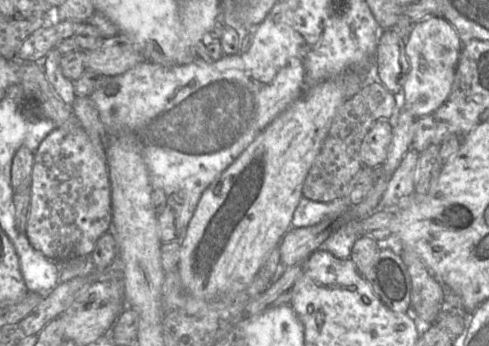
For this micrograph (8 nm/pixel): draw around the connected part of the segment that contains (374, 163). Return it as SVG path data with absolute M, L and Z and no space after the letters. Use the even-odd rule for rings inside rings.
M379 119L372 125L360 148L360 159L363 167L376 168L383 165L392 136L393 127L388 119Z

